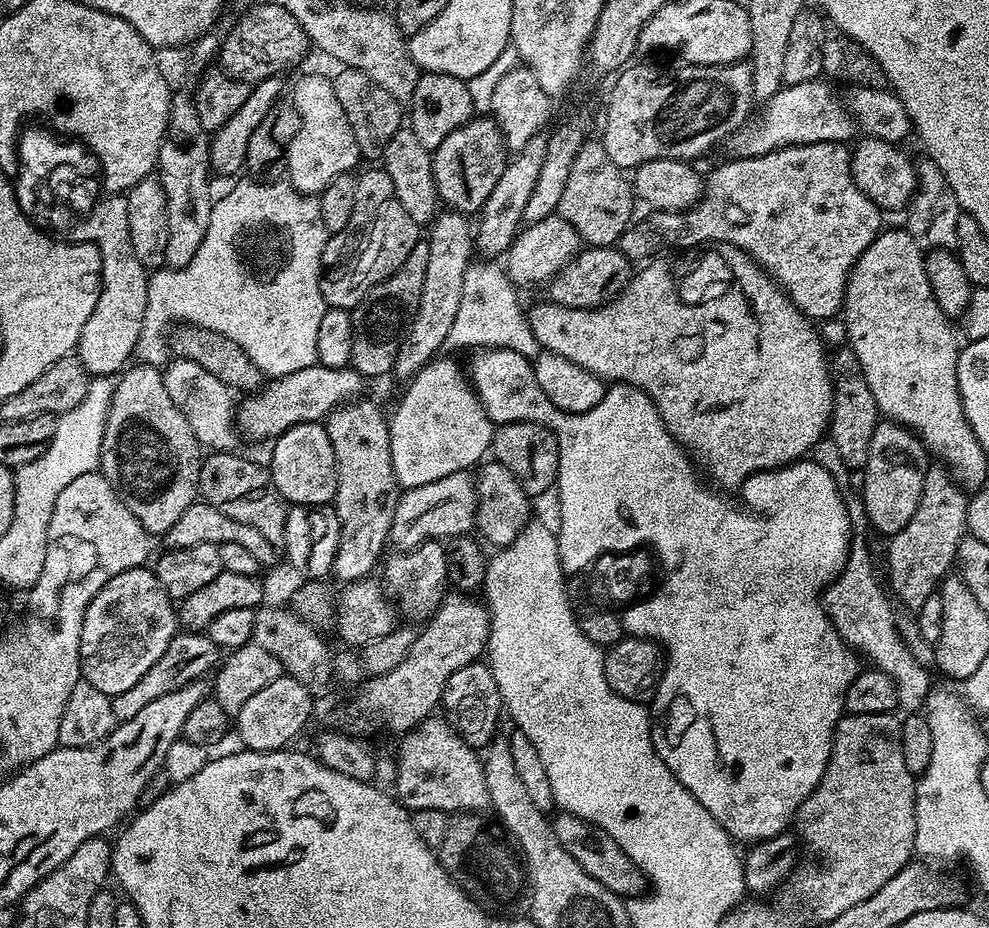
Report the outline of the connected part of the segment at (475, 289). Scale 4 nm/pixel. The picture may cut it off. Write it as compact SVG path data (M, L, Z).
M473 262L469 264L462 282L462 302L458 302L458 315L454 317L454 326L450 330L448 340L454 342L459 336L472 336L476 346L480 348L505 348L518 354L532 358L541 351L540 343L534 338L534 330L530 330L530 322L526 315L525 305L520 305L516 297L517 285L508 279L505 269L496 262Z

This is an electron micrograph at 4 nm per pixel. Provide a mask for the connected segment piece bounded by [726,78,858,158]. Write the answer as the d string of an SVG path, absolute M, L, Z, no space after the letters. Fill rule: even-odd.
M827 79L798 82L782 86L778 94L763 101L760 116L753 115L726 141L726 148L736 158L765 156L780 148L793 148L795 144L827 144L848 142L858 129L849 114L845 101L832 93L833 85ZM756 116L756 117L755 117Z

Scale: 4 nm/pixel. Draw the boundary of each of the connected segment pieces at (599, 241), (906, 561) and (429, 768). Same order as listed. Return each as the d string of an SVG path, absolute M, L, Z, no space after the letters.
M585 139L574 158L574 166L570 166L570 178L566 178L566 190L562 190L562 202L558 202L557 213L574 226L585 245L611 248L633 223L632 204L634 193L629 177L610 162L610 154L606 154L599 139Z
M929 463L924 472L922 498L918 502L918 510L914 510L914 518L910 518L910 522L906 522L906 526L887 541L891 595L912 610L919 610L926 598L934 595L938 585L957 563L960 541L966 536L970 496L956 482L957 477L943 463Z
M429 718L416 725L411 732L403 733L400 753L396 756L396 789L394 795L405 808L412 812L440 810L447 814L480 814L490 805L490 794L486 790L486 774L483 759L477 749L472 748L452 729L447 719Z

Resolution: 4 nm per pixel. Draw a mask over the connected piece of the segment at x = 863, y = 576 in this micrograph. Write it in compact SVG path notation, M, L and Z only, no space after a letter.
M856 531L851 533L848 541L848 561L844 571L831 585L830 592L836 596L852 596L852 604L856 607L856 621L852 624L851 643L861 653L864 651L872 659L869 661L875 667L890 674L890 678L894 678L897 686L906 690L907 711L912 714L919 713L928 703L928 694L934 687L934 681L928 677L929 669L920 665L918 658L914 658L914 654L910 654L906 642L900 637L898 616L892 613L893 601L885 585L880 585L880 580L876 577L876 568L872 565L872 556L868 553L868 544L864 541L862 533Z

